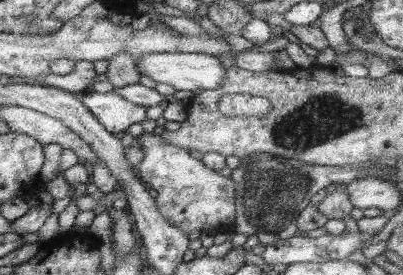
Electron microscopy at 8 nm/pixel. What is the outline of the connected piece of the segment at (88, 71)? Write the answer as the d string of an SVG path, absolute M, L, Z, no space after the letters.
M78 60L74 62L74 68L70 74L66 76L56 76L56 74L42 74L38 78L30 78L34 82L34 86L48 86L48 88L62 88L62 90L70 90L70 92L88 92L90 88L86 86L92 78L96 76L96 72L92 70L92 64L86 60Z

